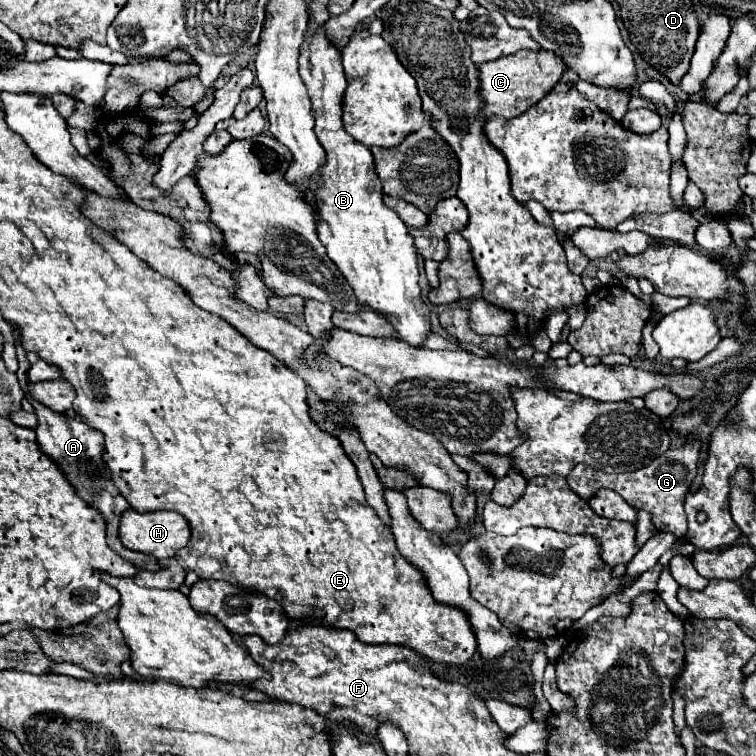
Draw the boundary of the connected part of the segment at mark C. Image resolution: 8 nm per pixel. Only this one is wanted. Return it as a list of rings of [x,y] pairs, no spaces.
[[[520,50],[512,56],[480,64],[480,96],[486,116],[514,118],[542,100],[568,70],[568,64],[550,50]]]

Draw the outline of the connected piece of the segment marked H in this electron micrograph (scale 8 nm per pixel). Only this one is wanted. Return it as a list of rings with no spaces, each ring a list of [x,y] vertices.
[[[126,510],[122,520],[120,520],[120,540],[126,548],[138,550],[144,554],[152,554],[158,560],[172,558],[180,548],[184,548],[190,540],[190,524],[182,514],[168,512],[168,510],[158,510],[158,512],[136,512],[136,510]]]

